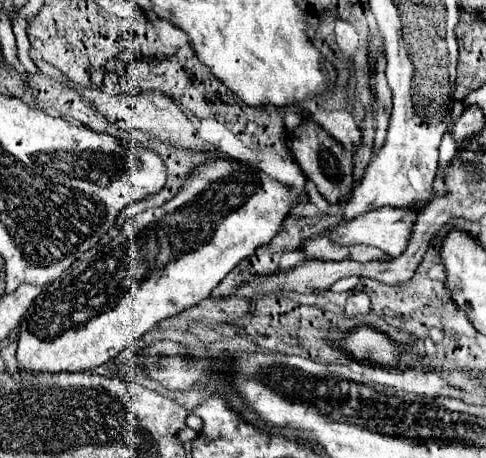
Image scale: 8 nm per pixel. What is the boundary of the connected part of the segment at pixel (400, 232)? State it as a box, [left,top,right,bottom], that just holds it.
[329,200,421,258]

